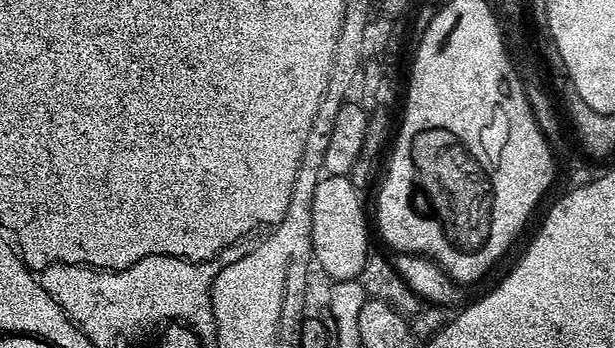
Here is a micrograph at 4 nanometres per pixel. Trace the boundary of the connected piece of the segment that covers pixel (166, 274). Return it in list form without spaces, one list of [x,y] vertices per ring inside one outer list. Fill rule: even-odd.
[[[243,238],[241,240],[237,240],[236,242],[232,242],[227,248],[225,248],[224,251],[222,251],[220,259],[215,258],[213,260],[195,262],[192,260],[181,260],[178,256],[173,256],[171,260],[158,260],[158,264],[140,264],[139,262],[136,262],[127,268],[115,268],[113,270],[107,270],[106,288],[98,288],[96,296],[84,296],[84,294],[86,294],[86,290],[84,290],[84,288],[49,288],[48,298],[52,298],[52,302],[56,302],[57,304],[65,304],[66,308],[70,308],[70,314],[76,314],[76,316],[78,316],[78,323],[92,324],[92,332],[110,332],[110,320],[94,320],[94,316],[110,316],[110,310],[152,310],[152,314],[162,314],[162,316],[146,316],[146,312],[136,312],[134,316],[128,316],[128,318],[126,318],[126,322],[130,322],[130,320],[132,320],[132,328],[140,328],[140,330],[142,330],[142,326],[144,326],[144,330],[146,330],[146,324],[150,324],[148,320],[152,320],[153,325],[155,324],[155,321],[162,320],[162,317],[166,316],[182,316],[182,319],[191,319],[191,323],[198,324],[198,328],[200,328],[202,324],[216,324],[216,318],[214,317],[214,311],[212,310],[212,302],[210,301],[210,288],[214,284],[216,274],[220,274],[223,264],[231,264],[240,258],[244,258],[244,254],[251,252],[251,250],[254,249],[254,246],[255,241],[253,239]]]

